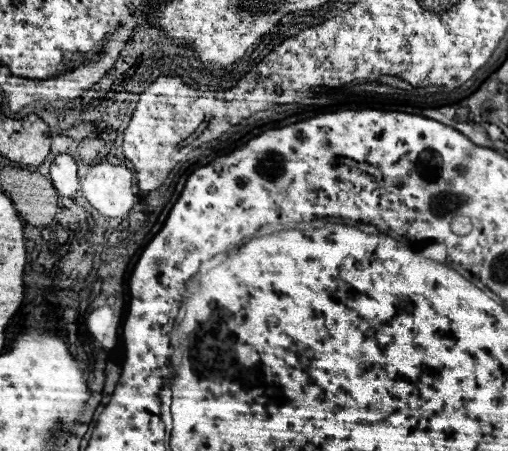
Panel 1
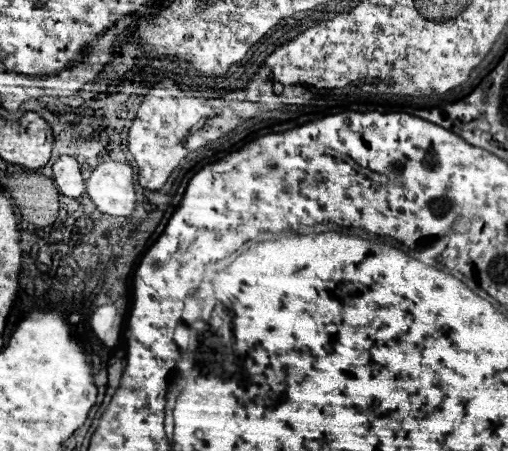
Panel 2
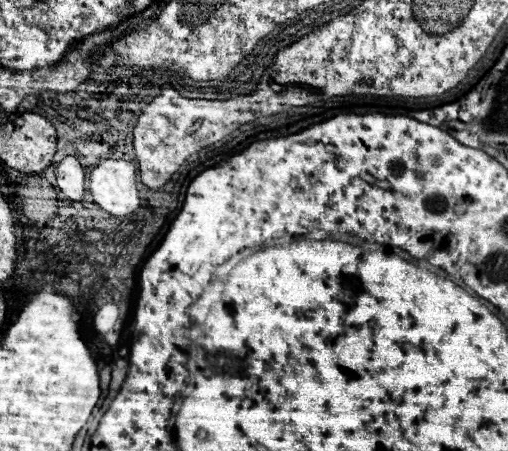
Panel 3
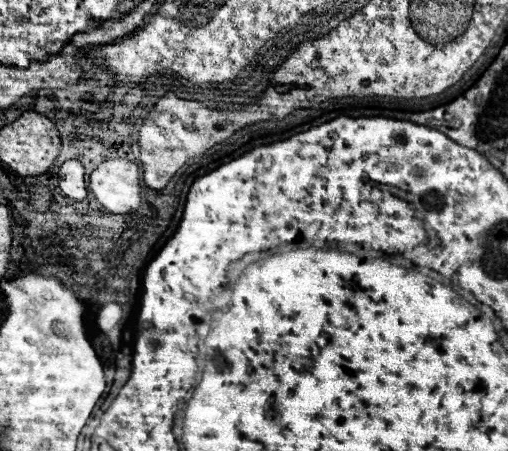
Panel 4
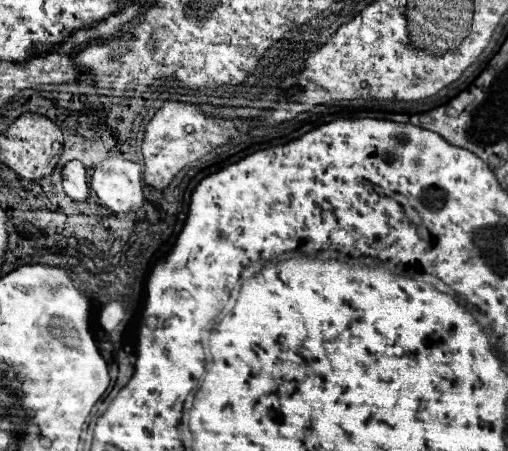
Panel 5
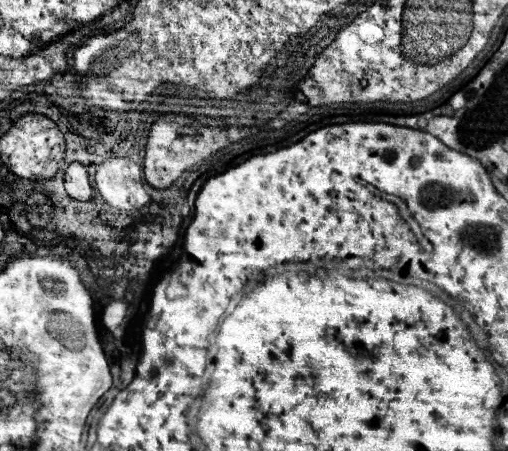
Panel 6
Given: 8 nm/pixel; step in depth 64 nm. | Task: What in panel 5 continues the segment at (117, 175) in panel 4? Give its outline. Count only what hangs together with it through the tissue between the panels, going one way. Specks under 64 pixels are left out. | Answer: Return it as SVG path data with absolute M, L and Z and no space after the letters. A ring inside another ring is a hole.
M106 158L94 168L90 186L112 212L134 212L146 202L142 194L142 166L132 160Z

